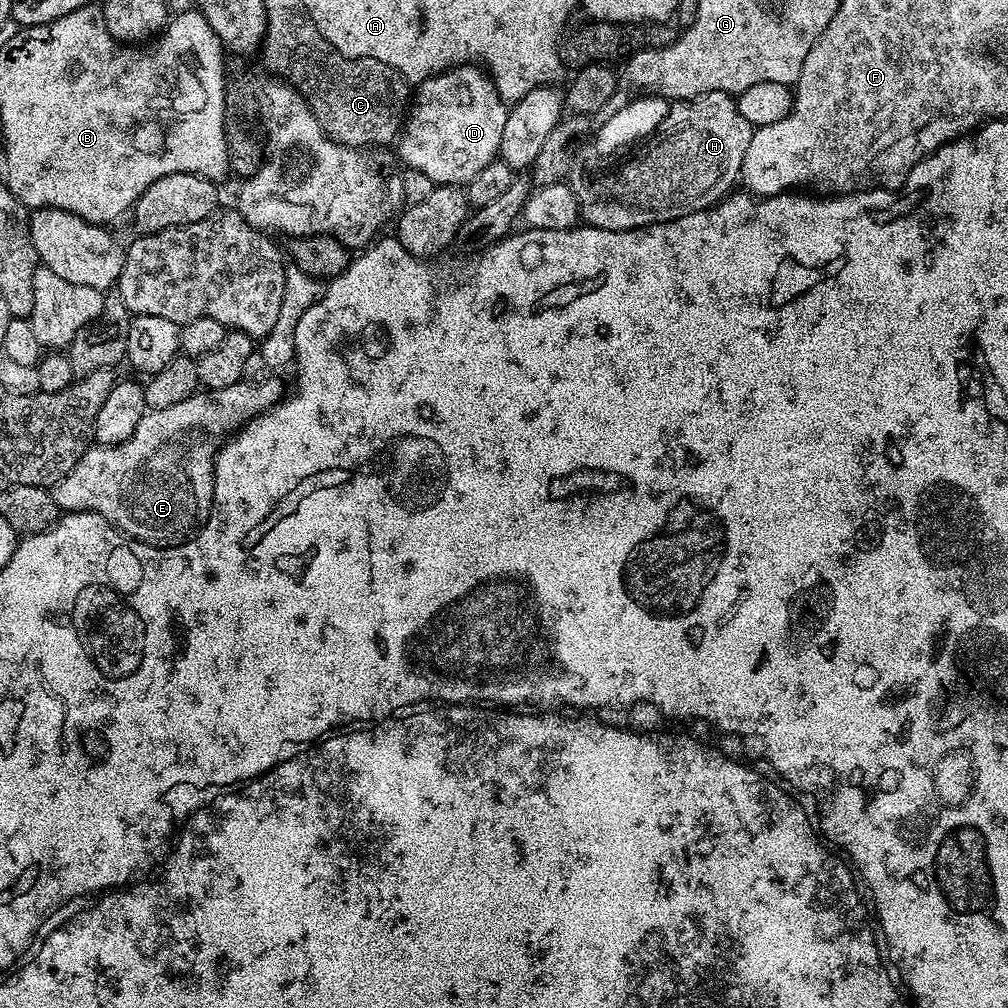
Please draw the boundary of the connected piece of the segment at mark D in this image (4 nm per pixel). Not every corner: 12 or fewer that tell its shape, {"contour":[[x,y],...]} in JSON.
{"contour":[[453,66],[415,85],[407,167],[467,185],[497,159],[509,105]]}

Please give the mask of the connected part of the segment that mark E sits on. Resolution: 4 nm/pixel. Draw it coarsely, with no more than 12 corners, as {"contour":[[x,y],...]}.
{"contour":[[241,382],[145,411],[51,489],[65,513],[174,548],[208,519],[216,453],[285,399]]}

